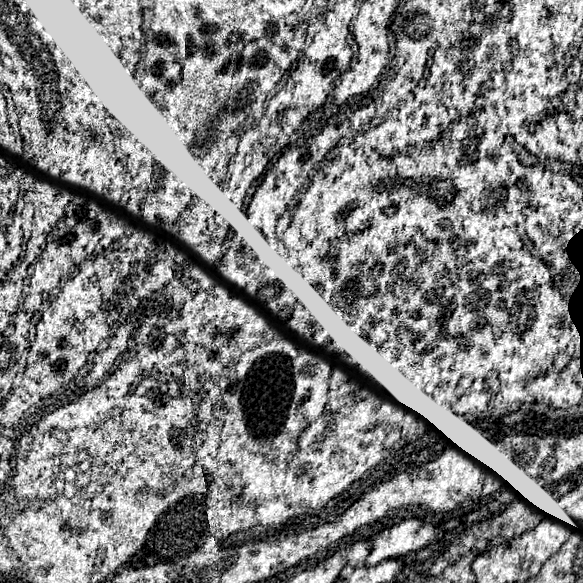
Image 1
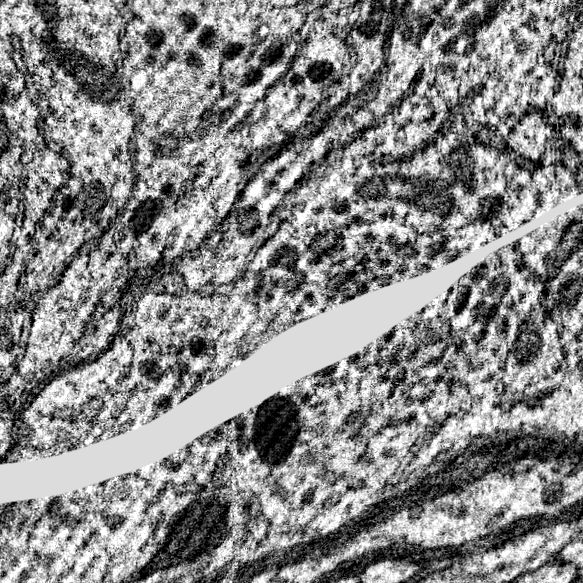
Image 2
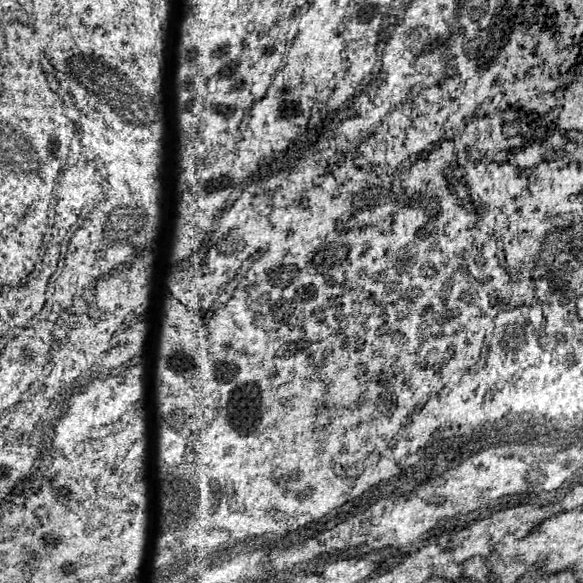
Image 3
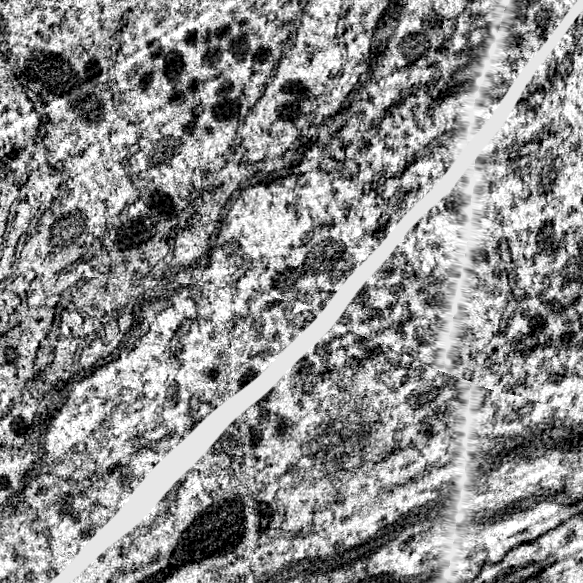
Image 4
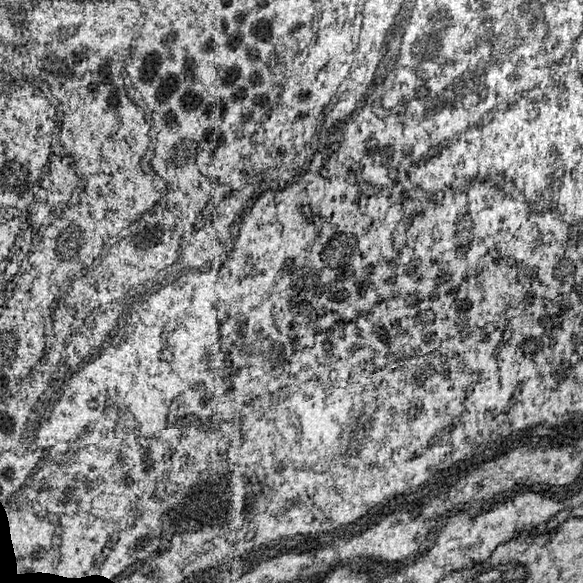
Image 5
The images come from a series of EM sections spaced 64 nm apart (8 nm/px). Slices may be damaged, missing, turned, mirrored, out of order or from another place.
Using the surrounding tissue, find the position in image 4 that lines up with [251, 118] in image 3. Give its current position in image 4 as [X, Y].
[248, 118]

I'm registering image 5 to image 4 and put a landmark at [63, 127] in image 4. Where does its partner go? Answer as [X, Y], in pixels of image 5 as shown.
[72, 127]

